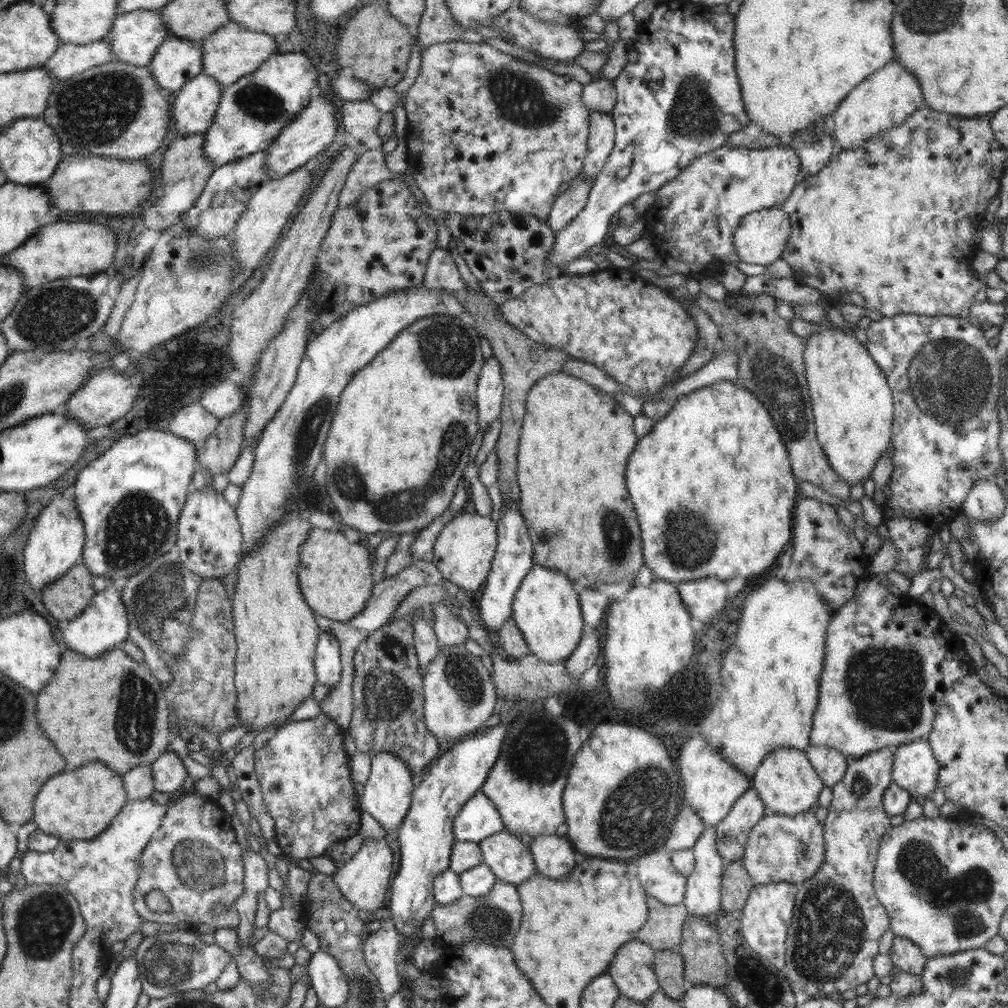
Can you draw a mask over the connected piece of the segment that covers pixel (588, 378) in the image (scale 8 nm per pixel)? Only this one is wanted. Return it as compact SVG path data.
M571 359L566 364L562 364L560 370L576 378L580 378L597 389L603 390L611 395L613 392L624 392L624 389L620 387L620 383L616 383L616 379L593 364Z

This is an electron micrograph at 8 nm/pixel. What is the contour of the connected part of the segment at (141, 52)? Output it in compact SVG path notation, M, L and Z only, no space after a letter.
M136 10L116 15L110 27L110 34L105 40L112 46L114 61L146 67L152 62L152 57L156 54L166 34L171 33L167 30L166 24L160 20L160 11Z

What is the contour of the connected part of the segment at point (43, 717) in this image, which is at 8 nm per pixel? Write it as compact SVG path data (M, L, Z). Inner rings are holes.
M67 648L61 652L60 666L52 680L38 694L38 720L66 758L66 770L76 770L88 760L102 760L123 776L136 766L152 765L169 750L169 703L169 698L164 700L158 679L124 649L112 648L88 658ZM112 738L118 740L112 744Z

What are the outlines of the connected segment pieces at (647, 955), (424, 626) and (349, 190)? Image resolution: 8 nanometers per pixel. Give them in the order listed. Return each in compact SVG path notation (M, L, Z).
M632 939L616 951L604 973L612 977L620 995L642 1004L659 990L654 962L655 950L645 942Z
M418 609L418 613L414 614L413 640L416 656L418 657L418 667L420 667L420 673L424 676L428 663L432 663L432 659L436 657L440 646L434 632L434 627L422 615L422 609Z
M381 149L366 150L348 172L344 188L338 198L338 209L354 205L362 193L384 180L404 181L410 187L403 173L396 174L388 170Z

